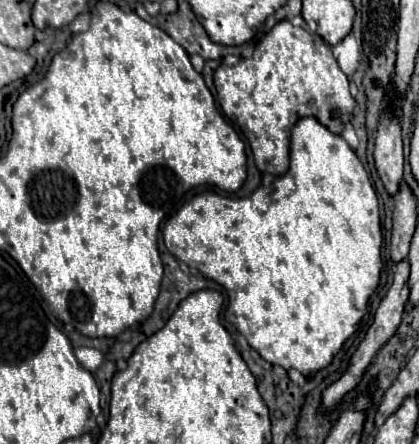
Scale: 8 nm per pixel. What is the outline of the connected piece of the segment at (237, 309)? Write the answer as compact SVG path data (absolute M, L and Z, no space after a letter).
M302 117L294 125L292 135L290 135L290 169L284 175L276 177L270 187L258 187L252 195L238 197L238 199L230 199L230 197L214 193L214 191L204 191L200 195L194 195L168 219L168 223L164 227L164 243L174 257L178 257L186 265L198 269L200 273L214 279L216 283L220 283L226 289L228 311L224 313L224 317L248 339L250 347L256 349L260 353L260 357L264 357L268 363L280 365L284 369L294 367L302 375L312 375L312 373L324 369L332 361L332 357L340 351L344 341L356 331L362 315L366 313L368 299L378 285L380 267L382 267L382 259L380 259L382 229L380 229L378 197L368 179L368 173L364 171L364 165L356 157L354 149L340 135L332 133L328 127L324 127L314 117Z

